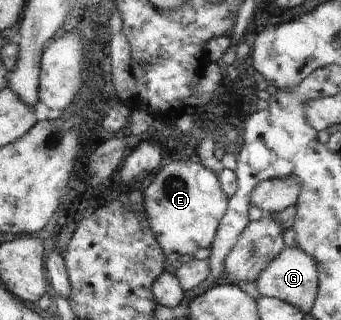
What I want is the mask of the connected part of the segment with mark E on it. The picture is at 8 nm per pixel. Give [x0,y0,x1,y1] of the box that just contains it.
[143,158,229,262]

